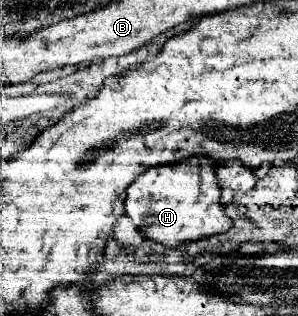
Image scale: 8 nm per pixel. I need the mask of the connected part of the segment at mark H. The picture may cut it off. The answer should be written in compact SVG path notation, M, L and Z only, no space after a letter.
M190 155L178 163L148 167L128 187L124 205L126 215L132 217L142 233L166 247L178 247L190 239L224 233L234 225L220 203L216 165L206 155Z

